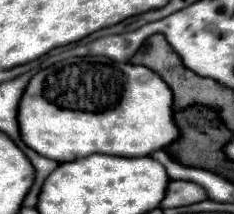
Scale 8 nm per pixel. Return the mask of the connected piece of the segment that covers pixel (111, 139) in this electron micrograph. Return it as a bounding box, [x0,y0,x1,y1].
[18,55,178,163]

